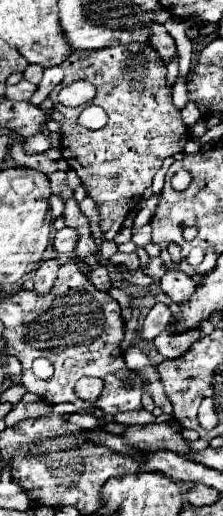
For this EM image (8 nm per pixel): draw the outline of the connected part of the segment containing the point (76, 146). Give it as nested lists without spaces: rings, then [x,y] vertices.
[[[129,43],[113,49],[73,51],[61,67],[65,71],[63,85],[77,79],[93,83],[97,89],[93,103],[103,107],[109,115],[107,125],[99,131],[69,129],[69,123],[77,121],[79,109],[57,105],[65,115],[65,121],[61,123],[63,159],[79,175],[87,195],[91,195],[101,209],[103,239],[113,239],[127,213],[143,199],[143,191],[151,185],[163,159],[183,151],[191,135],[187,135],[181,111],[171,101],[173,87],[167,85],[165,61],[161,61],[151,45]]]

